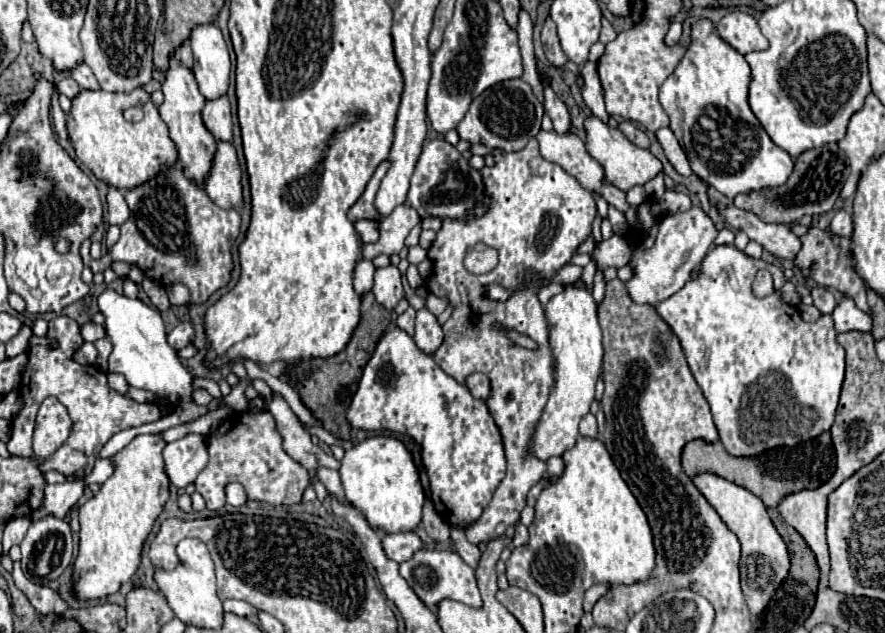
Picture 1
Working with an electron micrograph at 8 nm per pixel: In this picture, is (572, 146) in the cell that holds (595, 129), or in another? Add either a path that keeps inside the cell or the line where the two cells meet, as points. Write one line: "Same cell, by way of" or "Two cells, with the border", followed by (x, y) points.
Two cells, with the border (585, 142), (588, 155), (598, 161), (604, 170), (604, 181), (625, 192)

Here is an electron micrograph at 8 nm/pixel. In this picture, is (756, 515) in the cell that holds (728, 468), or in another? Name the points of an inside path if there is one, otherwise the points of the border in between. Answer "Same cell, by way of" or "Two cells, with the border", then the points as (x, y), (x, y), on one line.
Two cells, with the border (692, 478), (694, 475), (698, 475), (698, 473), (715, 473), (754, 493), (756, 497), (759, 497), (764, 502), (767, 508)

